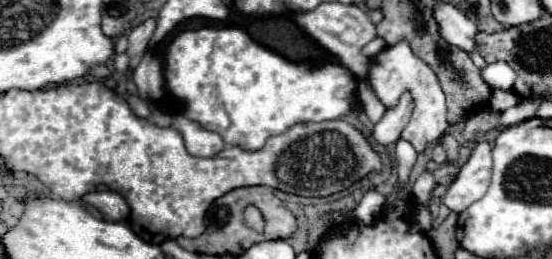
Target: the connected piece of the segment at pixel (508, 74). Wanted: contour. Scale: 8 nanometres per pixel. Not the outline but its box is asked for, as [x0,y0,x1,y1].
[481,62,517,92]

